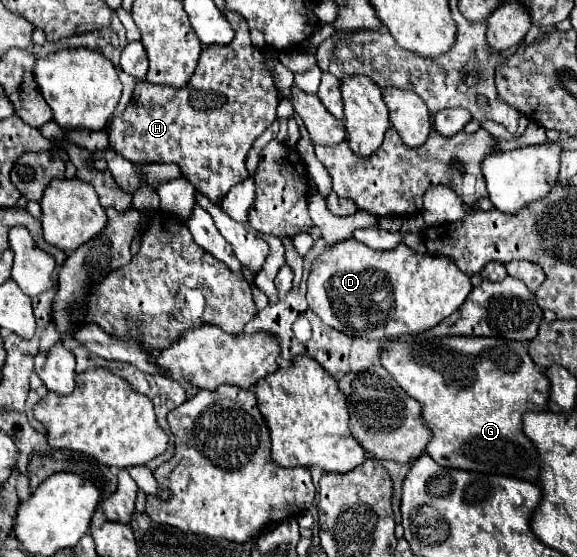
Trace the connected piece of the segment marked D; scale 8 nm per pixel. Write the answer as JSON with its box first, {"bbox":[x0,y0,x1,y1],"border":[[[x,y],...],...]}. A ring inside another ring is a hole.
{"bbox":[307,237,473,341],"border":[[[349,237],[343,243],[331,245],[319,255],[307,277],[307,303],[309,307],[321,317],[321,321],[349,337],[365,337],[369,341],[383,341],[399,335],[421,333],[435,325],[439,325],[445,317],[457,311],[467,295],[471,293],[473,285],[469,275],[459,271],[453,259],[443,255],[421,255],[407,245],[393,251],[373,251],[357,239]]]}

